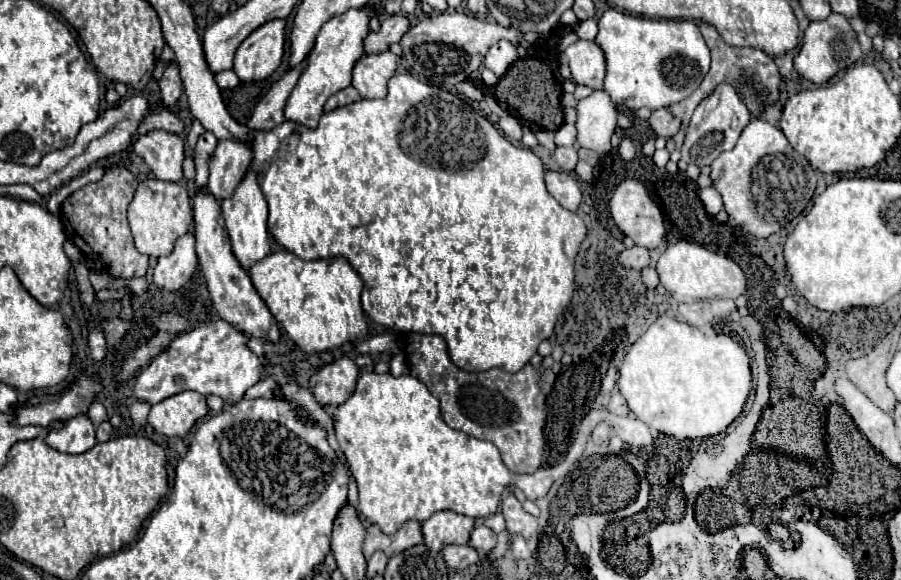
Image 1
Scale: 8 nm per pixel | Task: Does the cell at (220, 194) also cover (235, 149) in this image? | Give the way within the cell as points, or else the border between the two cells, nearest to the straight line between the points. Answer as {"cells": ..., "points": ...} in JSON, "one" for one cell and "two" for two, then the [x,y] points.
{"cells":"one","points":[[221,194],[233,167]]}

